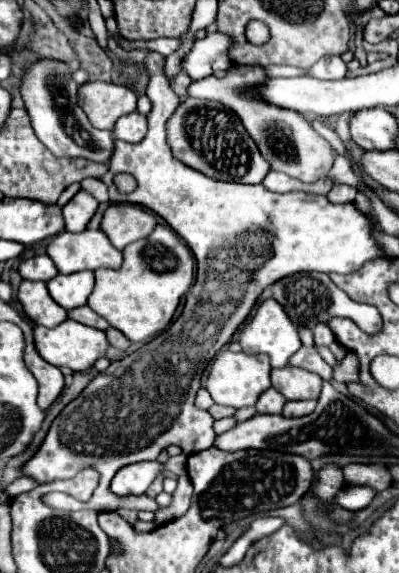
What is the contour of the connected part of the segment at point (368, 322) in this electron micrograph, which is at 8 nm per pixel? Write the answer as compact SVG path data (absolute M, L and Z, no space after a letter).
M293 274L289 278L283 278L281 282L275 282L271 286L273 290L273 298L285 308L285 312L289 314L289 318L295 324L305 324L309 328L313 328L317 322L329 322L329 318L333 316L343 316L343 318L351 318L365 334L379 334L383 330L383 320L381 314L375 306L371 304L359 304L353 302L343 290L339 290L331 278L327 274Z

